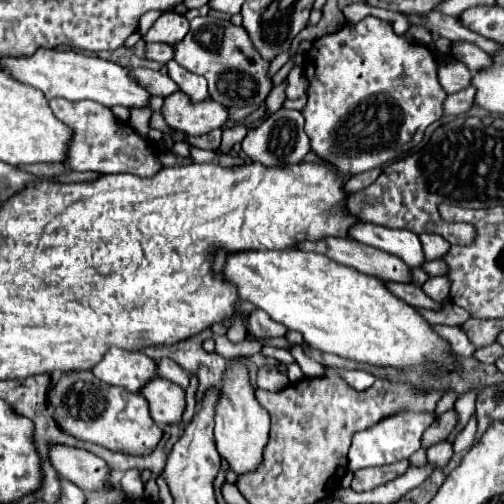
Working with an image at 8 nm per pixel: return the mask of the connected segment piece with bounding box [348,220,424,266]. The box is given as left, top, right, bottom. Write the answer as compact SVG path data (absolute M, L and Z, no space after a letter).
M358 220L350 226L348 236L358 242L380 248L384 252L390 252L402 258L408 266L420 266L424 262L420 240L410 230L392 230L392 228L384 228L378 224Z

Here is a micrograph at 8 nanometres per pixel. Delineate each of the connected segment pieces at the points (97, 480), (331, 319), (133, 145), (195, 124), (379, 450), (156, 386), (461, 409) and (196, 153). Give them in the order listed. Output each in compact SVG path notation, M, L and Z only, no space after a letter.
M50 444L48 458L62 478L74 482L84 492L98 490L110 482L110 468L106 466L106 462L84 448Z
M244 250L228 254L222 278L232 282L242 300L264 310L272 320L296 330L316 350L332 352L374 366L410 368L422 362L450 366L450 346L406 302L390 294L380 278L332 262L316 252Z
M50 100L50 108L54 116L72 130L66 158L66 164L72 170L76 172L96 170L102 174L128 172L136 176L152 176L154 172L160 170L160 164L156 162L156 146L150 140L140 138L130 124L114 118L106 106L90 100L80 100L80 102Z
M180 90L164 98L162 116L170 128L184 130L190 136L202 136L214 128L220 128L228 118L222 104L214 100L194 104Z
M402 410L398 414L392 414L378 424L356 432L352 438L352 446L348 452L348 468L352 472L368 466L384 466L384 464L394 464L398 460L410 458L418 448L420 448L420 438L424 430L436 420L434 412L414 412L414 410Z
M154 376L150 382L142 386L140 394L148 400L150 416L158 426L178 424L182 420L182 412L186 408L184 390L174 382Z
M468 390L468 392L460 394L460 398L456 400L454 408L456 408L456 412L458 412L458 426L456 426L456 430L448 436L450 440L454 440L454 436L464 428L464 424L468 422L468 418L474 414L474 400L476 400L476 392L474 392L474 390Z
M190 146L190 158L192 158L194 164L216 164L218 162L216 152L202 150L202 148L196 148L196 146Z

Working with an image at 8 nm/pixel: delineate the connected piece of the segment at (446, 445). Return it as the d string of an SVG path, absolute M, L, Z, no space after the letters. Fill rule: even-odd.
M442 440L428 448L428 460L434 462L436 468L442 468L452 458L452 454L454 454L454 446L450 440Z

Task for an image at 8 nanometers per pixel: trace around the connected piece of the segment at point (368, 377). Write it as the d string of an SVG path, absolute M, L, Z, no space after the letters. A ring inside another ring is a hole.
M350 370L350 372L346 372L344 374L344 378L350 382L350 386L352 388L356 388L356 390L366 390L366 388L370 388L372 384L374 384L374 374L370 374L370 372L366 372L366 370Z

